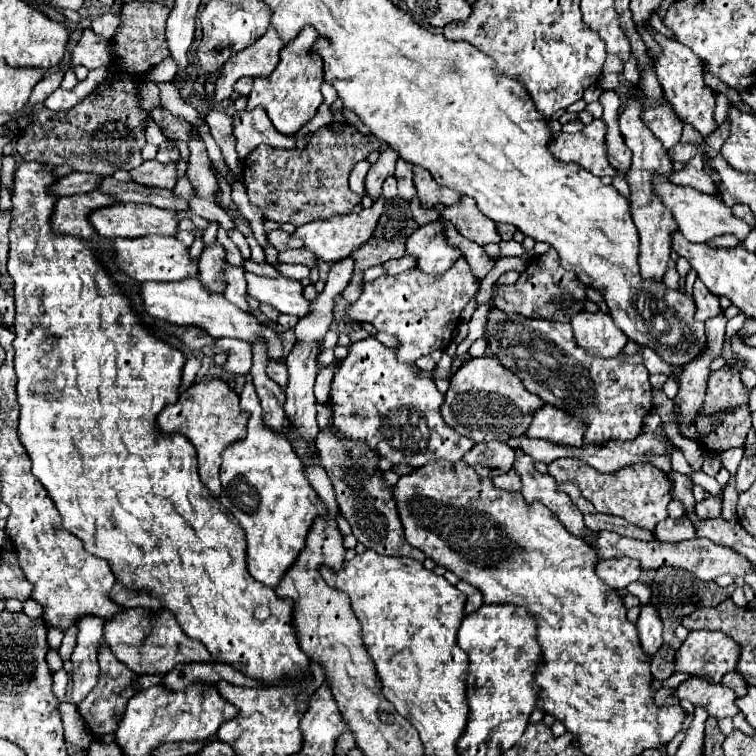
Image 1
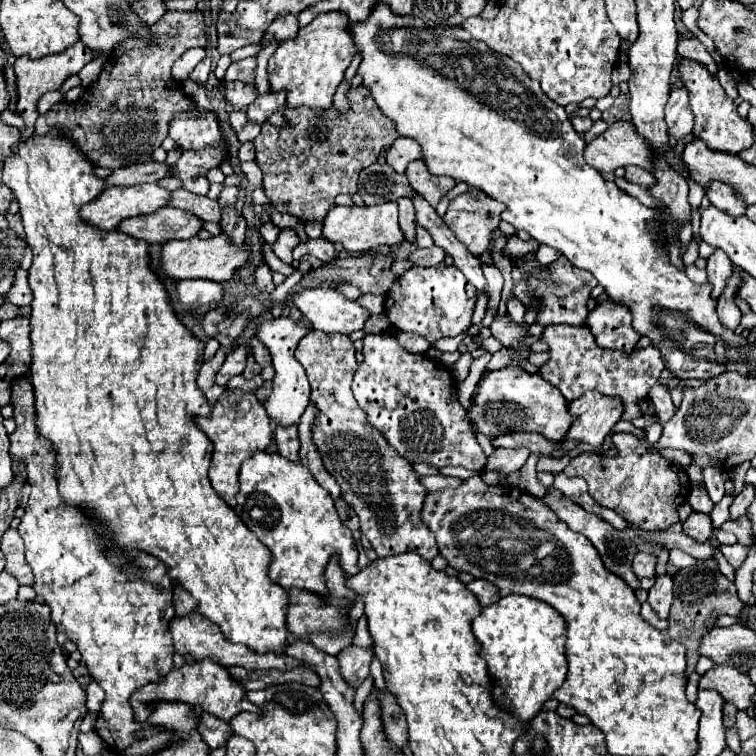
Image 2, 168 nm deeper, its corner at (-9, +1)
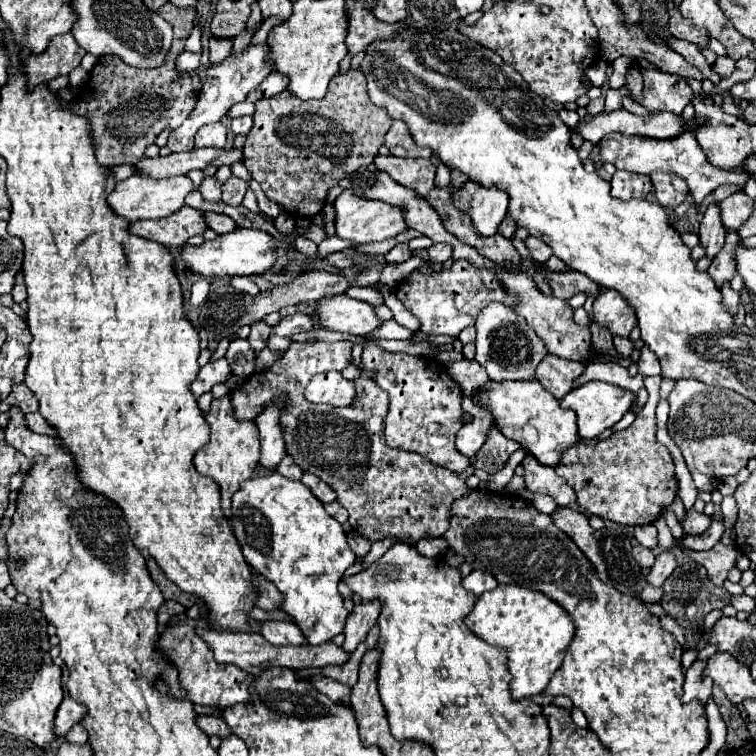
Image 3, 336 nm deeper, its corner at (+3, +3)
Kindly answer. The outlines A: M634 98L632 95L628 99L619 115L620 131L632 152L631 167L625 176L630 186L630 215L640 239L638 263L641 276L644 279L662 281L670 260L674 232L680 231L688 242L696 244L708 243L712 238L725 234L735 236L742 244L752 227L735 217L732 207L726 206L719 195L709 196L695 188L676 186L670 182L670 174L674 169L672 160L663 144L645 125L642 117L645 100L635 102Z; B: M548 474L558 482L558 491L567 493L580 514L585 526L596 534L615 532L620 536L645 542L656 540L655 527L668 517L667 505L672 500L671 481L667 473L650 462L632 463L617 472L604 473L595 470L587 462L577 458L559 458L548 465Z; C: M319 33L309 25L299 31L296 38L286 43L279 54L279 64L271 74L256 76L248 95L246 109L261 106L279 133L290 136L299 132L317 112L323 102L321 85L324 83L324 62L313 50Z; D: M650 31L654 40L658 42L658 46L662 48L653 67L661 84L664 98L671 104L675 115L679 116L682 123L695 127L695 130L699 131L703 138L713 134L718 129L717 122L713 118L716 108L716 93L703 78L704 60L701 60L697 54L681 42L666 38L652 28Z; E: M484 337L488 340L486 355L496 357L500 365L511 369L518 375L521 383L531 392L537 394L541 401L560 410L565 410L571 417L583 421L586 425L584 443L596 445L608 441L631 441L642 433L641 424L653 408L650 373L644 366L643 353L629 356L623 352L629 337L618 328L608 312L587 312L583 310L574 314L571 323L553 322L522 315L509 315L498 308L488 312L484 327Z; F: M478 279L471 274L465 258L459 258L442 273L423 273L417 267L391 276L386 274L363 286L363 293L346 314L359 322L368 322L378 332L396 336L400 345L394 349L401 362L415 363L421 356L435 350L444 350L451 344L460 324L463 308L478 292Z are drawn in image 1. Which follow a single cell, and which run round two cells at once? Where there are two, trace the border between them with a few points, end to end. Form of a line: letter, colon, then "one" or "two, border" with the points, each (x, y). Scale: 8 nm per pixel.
A: two, border (669, 181), (656, 174), (653, 186), (672, 213), (679, 230)
B: two, border (558, 483), (573, 482), (580, 493), (602, 513), (624, 517), (632, 524), (652, 531)
C: one
D: one
E: two, border (571, 323), (574, 340), (588, 353), (610, 358), (622, 352)
F: one

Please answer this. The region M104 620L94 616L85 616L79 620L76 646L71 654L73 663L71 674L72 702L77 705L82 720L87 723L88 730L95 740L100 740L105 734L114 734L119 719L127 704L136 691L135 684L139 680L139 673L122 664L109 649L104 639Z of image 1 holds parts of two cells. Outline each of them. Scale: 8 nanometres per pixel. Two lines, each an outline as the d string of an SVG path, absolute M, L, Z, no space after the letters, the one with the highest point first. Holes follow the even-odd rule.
M85 616L79 620L76 646L71 654L72 702L79 705L98 684L100 667L97 659L99 642L104 639L104 620Z
M101 639L99 642L97 659L100 667L98 684L87 695L86 699L77 705L77 708L95 740L100 740L105 734L114 734L116 732L119 719L123 715L129 700L136 694L134 687L140 675L117 660L105 639Z

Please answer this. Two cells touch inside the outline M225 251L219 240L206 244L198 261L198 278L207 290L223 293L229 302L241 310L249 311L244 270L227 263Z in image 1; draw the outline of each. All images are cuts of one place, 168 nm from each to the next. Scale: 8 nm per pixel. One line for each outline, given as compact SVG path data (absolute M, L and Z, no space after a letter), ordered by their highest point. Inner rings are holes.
M219 240L206 244L198 261L198 278L202 280L207 290L223 293L226 289L226 277L224 277L224 265L227 260L227 252Z
M225 263L224 277L226 277L226 289L223 292L223 297L241 310L249 311L250 307L246 300L247 281L244 277L244 270L241 267L237 268Z

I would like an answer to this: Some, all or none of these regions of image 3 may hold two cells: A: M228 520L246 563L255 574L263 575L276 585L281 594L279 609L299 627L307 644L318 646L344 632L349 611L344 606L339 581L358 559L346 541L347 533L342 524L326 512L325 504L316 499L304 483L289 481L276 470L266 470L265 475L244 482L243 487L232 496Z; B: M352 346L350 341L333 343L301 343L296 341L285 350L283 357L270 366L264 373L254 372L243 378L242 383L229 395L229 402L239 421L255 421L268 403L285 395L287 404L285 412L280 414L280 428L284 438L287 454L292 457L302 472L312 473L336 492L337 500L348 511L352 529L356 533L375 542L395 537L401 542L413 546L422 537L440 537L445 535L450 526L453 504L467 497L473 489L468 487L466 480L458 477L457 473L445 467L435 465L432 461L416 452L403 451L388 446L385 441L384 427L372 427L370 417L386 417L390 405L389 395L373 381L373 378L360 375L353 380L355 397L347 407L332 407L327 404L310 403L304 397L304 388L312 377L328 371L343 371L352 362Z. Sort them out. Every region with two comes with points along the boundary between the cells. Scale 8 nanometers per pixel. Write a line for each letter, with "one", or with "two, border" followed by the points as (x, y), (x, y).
A: one
B: one

